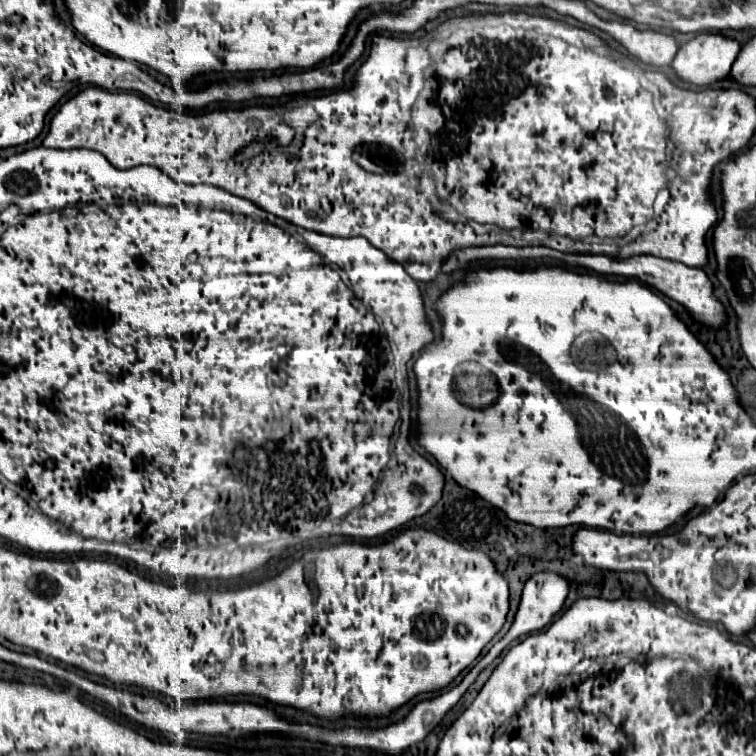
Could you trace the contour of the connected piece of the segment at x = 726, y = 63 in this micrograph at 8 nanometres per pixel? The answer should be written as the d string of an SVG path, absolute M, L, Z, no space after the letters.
M700 34L688 44L680 46L676 58L672 60L672 70L682 82L694 86L710 86L724 80L740 52L740 44L718 36Z

